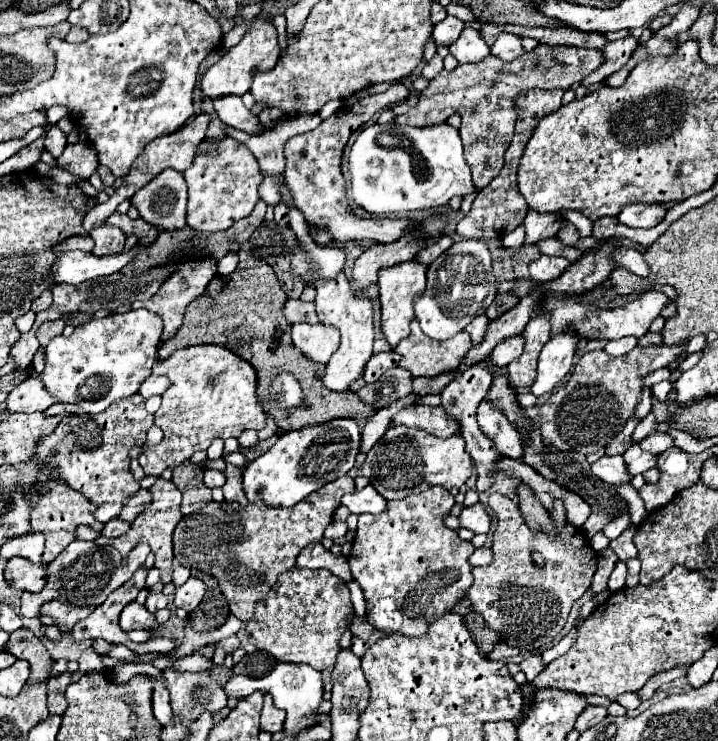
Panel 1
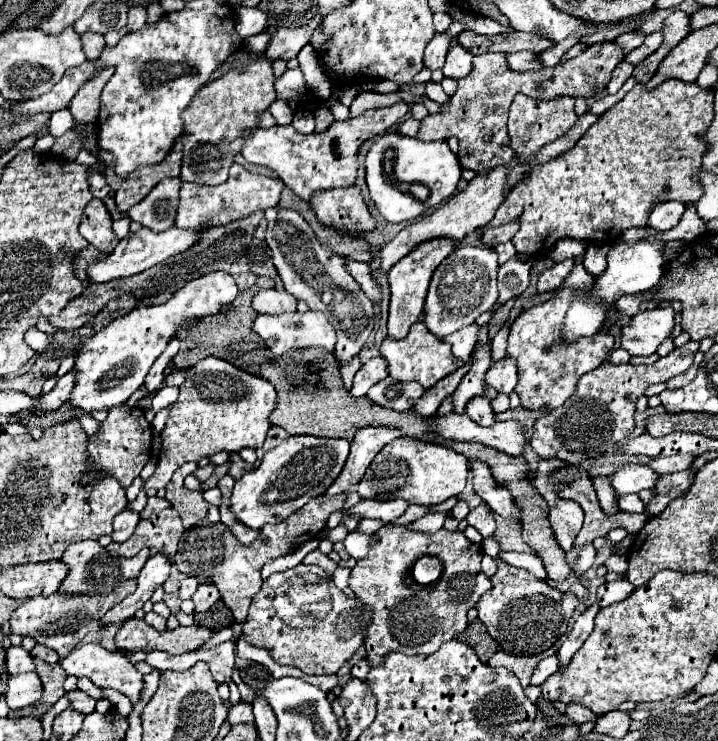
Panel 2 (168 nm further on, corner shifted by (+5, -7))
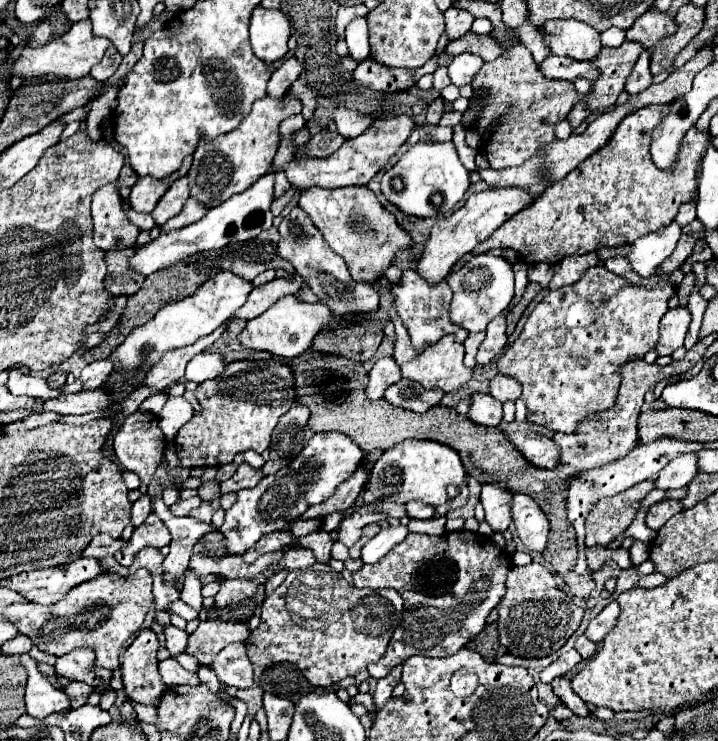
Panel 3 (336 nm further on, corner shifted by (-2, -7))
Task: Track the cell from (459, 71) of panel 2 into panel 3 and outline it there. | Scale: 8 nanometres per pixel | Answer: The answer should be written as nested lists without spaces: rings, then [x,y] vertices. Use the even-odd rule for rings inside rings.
[[[474,54],[454,56],[454,60],[452,60],[450,66],[448,66],[448,74],[450,74],[452,84],[454,84],[454,86],[470,84],[472,76],[480,70],[482,64],[484,64],[484,60],[482,60],[480,56],[474,56]]]

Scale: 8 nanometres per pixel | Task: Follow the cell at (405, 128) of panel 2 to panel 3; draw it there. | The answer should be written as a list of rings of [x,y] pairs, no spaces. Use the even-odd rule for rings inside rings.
[[[440,124],[430,126],[430,132],[428,132],[426,140],[428,142],[446,142],[446,140],[452,140],[452,128],[444,128]]]

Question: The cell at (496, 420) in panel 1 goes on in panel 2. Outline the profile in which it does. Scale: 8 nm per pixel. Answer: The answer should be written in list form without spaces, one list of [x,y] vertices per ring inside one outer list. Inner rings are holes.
[[[475,396],[467,402],[465,406],[465,414],[475,420],[479,426],[493,426],[495,422],[495,414],[491,410],[491,404],[485,396]]]

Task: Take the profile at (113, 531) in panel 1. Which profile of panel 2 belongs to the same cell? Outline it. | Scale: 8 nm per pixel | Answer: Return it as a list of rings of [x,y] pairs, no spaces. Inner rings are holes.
[[[133,510],[119,512],[113,518],[113,534],[111,534],[111,538],[115,542],[125,542],[135,532],[137,522],[139,522],[139,514],[137,512],[133,512]]]

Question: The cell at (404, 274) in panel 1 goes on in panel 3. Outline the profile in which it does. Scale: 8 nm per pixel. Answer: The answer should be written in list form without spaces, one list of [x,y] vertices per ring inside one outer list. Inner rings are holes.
[[[492,188],[492,190],[472,194],[460,210],[452,212],[446,218],[436,220],[436,224],[432,226],[430,238],[424,244],[424,250],[416,262],[416,272],[430,286],[436,286],[438,282],[442,282],[448,276],[452,266],[466,252],[472,252],[476,248],[476,244],[486,240],[500,224],[504,224],[512,214],[516,214],[518,210],[528,206],[530,202],[532,202],[532,198],[528,196],[528,192],[520,190],[520,188]]]

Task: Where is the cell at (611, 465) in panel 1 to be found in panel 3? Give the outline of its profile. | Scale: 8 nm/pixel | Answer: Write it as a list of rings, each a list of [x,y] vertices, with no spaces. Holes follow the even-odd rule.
[[[684,454],[684,456],[678,456],[674,458],[668,466],[664,466],[656,480],[654,480],[654,486],[660,488],[660,490],[670,490],[670,488],[684,488],[692,476],[698,474],[698,468],[696,468],[696,454]]]

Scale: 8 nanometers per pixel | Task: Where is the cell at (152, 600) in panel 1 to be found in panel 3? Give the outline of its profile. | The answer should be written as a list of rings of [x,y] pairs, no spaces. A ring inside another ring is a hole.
[[[166,624],[166,626],[162,626],[162,632],[164,632],[164,640],[166,640],[166,648],[168,648],[170,656],[176,656],[176,654],[184,652],[186,638],[188,638],[186,630],[180,630],[172,624]]]

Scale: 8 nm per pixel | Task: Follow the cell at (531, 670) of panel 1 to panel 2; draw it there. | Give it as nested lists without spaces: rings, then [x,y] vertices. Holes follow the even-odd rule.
[[[555,654],[549,656],[549,658],[545,658],[545,660],[541,660],[541,662],[537,664],[533,676],[531,676],[531,684],[533,684],[533,686],[543,684],[543,682],[545,682],[551,674],[555,674],[559,668],[561,668],[561,662],[559,662],[559,658],[557,658]]]

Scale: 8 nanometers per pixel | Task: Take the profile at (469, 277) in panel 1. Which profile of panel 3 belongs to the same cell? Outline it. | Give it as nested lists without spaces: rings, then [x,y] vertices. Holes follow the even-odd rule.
[[[494,254],[474,256],[460,270],[452,272],[446,282],[454,292],[454,298],[450,302],[450,312],[448,312],[450,322],[460,328],[466,328],[468,332],[486,330],[488,322],[494,320],[494,316],[498,316],[514,298],[512,264],[506,262],[502,256],[494,256]]]

